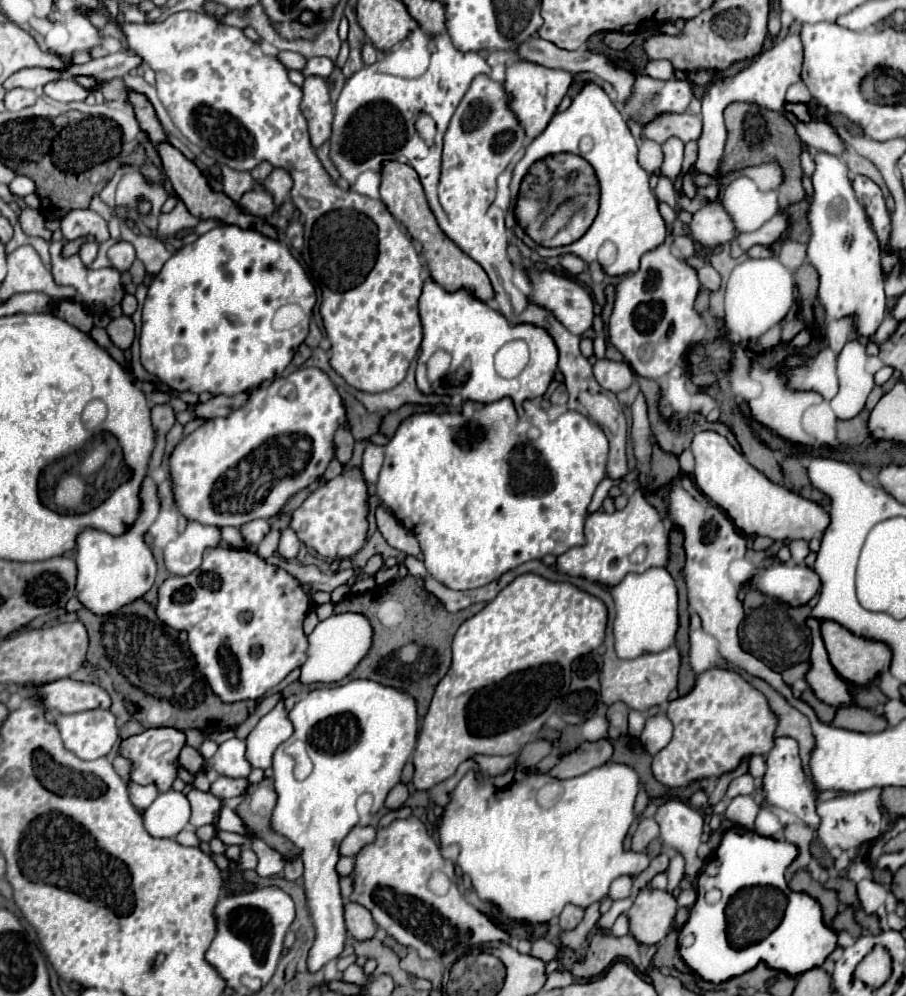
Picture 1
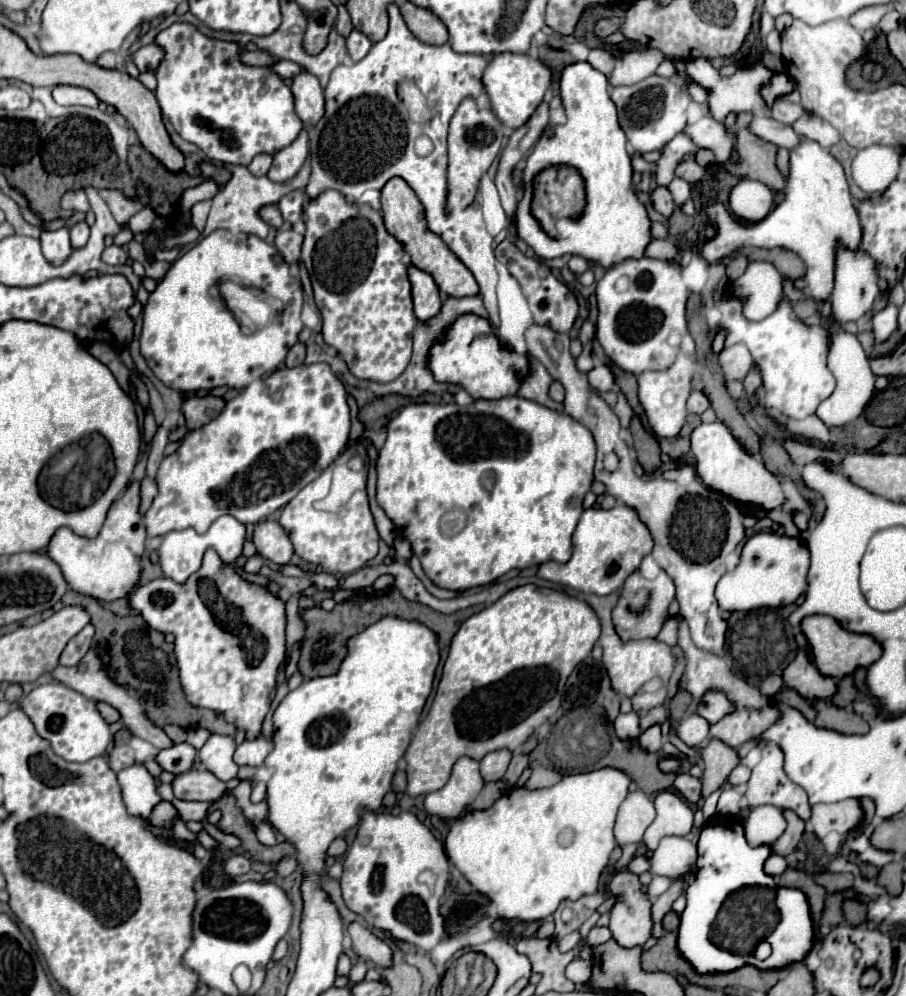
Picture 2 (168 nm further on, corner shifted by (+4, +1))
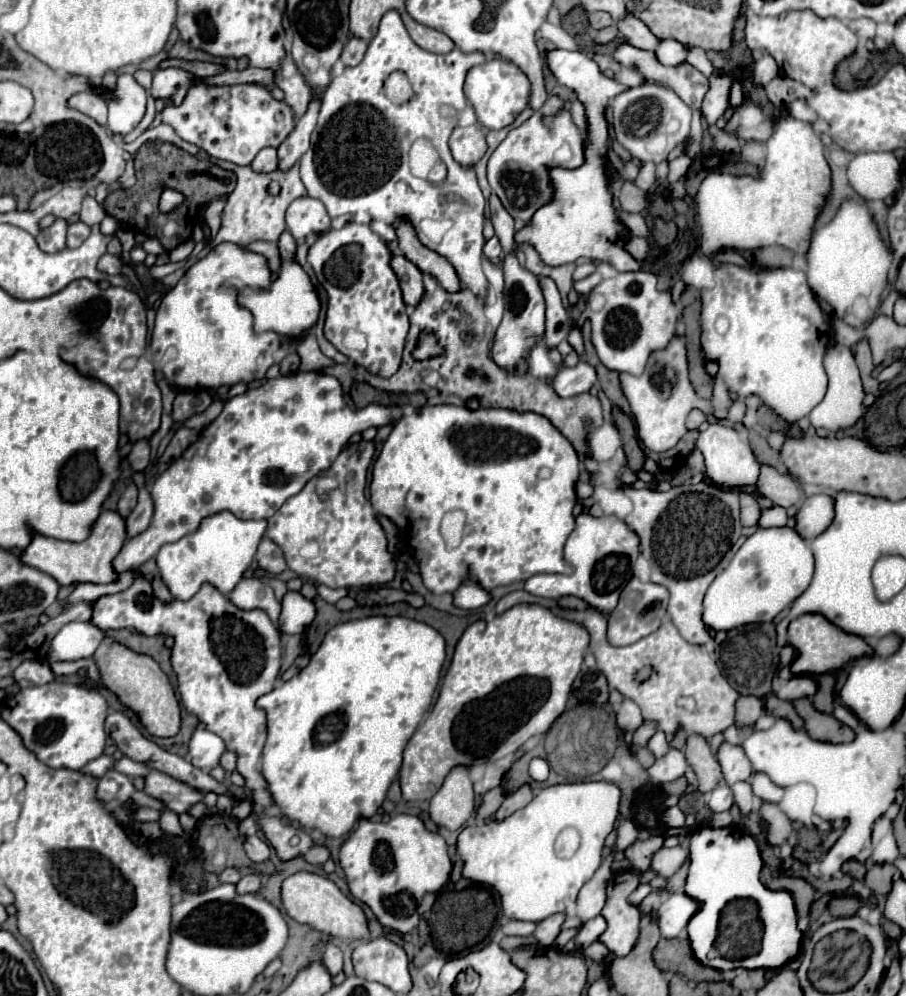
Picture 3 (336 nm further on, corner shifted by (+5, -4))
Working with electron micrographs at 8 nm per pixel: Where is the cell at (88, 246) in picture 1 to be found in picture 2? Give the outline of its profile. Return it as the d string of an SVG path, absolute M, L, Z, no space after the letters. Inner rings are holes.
M78 222L76 226L70 228L70 240L72 240L72 248L78 250L78 248L84 248L86 242L88 242L88 234L90 234L90 228L86 226L86 222Z

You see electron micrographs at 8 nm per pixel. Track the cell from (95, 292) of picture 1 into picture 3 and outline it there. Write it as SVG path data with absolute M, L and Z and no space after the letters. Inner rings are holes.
M55 219L51 227L43 229L37 235L37 245L47 253L61 251L65 247L65 233L67 233L67 221L65 219Z

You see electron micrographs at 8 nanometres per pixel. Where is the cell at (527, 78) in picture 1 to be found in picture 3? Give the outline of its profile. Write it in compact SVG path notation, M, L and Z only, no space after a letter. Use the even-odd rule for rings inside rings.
M491 59L483 65L475 65L467 71L465 77L465 95L469 99L469 103L475 109L477 121L479 125L483 125L485 129L503 129L507 125L513 123L513 119L517 117L517 113L521 113L525 109L525 105L529 103L529 79L525 77L525 73L521 73L521 69L517 69L517 65L503 61L503 59Z

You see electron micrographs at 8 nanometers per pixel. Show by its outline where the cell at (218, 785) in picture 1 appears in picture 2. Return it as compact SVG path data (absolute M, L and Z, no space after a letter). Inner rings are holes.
M206 768L188 770L174 780L174 794L182 800L202 800L202 802L216 802L226 792L226 784L218 780Z

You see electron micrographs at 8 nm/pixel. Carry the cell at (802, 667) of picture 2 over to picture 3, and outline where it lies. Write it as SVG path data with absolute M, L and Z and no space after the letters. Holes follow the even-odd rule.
M773 677L773 693L779 699L787 699L787 701L795 701L801 697L811 697L817 691L817 683L809 677L791 677L789 681L781 683L779 677Z

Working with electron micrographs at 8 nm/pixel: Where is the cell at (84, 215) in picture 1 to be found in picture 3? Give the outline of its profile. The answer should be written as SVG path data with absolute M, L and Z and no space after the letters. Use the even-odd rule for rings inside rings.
M85 195L85 199L83 199L83 209L81 209L79 215L81 215L81 221L83 221L83 223L87 223L89 227L93 227L93 225L97 225L97 223L103 221L105 209L95 201L95 197Z

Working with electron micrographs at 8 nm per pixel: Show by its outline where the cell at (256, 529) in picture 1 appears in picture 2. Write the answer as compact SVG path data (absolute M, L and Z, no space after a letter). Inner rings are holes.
M264 520L256 524L252 542L256 544L256 550L274 564L288 564L294 556L294 546L276 520Z

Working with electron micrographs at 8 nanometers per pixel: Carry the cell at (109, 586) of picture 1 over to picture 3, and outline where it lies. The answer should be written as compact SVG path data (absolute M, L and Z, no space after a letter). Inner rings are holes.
M101 511L97 521L91 527L91 533L81 543L59 541L53 537L45 537L35 533L31 543L23 549L21 561L29 567L35 567L47 575L51 575L59 585L73 585L73 583L109 583L117 579L117 573L109 569L109 561L121 551L125 543L125 521L117 511Z

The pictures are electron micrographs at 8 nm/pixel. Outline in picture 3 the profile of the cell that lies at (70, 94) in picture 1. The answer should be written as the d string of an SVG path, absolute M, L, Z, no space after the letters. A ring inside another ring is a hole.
M77 93L69 99L69 107L95 119L101 127L107 125L107 103L95 93Z

